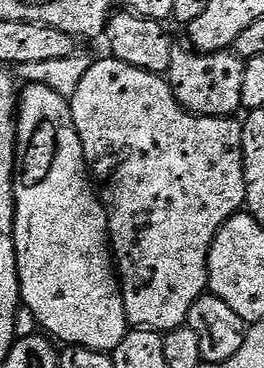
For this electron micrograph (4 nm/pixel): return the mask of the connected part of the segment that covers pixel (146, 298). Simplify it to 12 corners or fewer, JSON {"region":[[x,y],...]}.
{"region":[[96,58],[69,102],[128,324],[184,326],[243,123]]}

